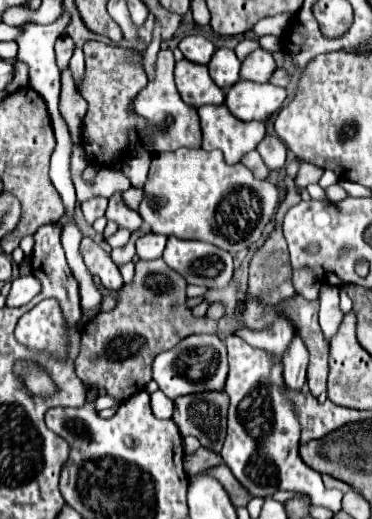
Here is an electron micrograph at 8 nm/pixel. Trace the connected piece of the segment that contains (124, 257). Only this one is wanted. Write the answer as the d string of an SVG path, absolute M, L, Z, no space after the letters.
M142 228L142 230L138 230L138 232L134 232L134 234L132 234L132 238L130 238L130 242L128 242L124 248L112 250L112 254L110 254L110 256L112 256L112 260L114 260L114 264L116 264L116 266L128 264L128 262L132 260L132 256L136 254L136 252L134 252L134 242L136 242L136 238L138 238L138 236L142 236L144 232L148 232L148 230L146 230L146 228Z

